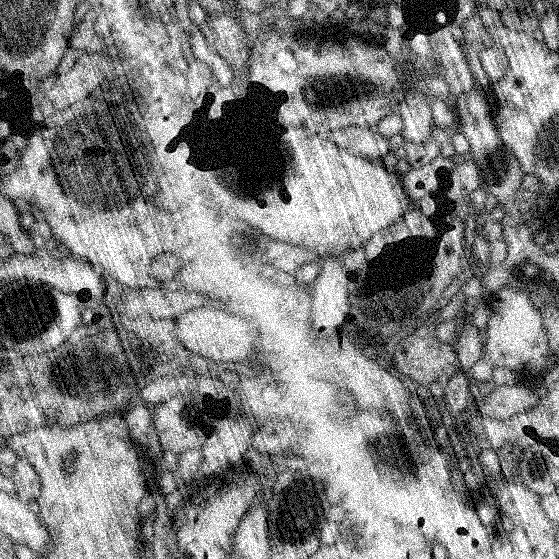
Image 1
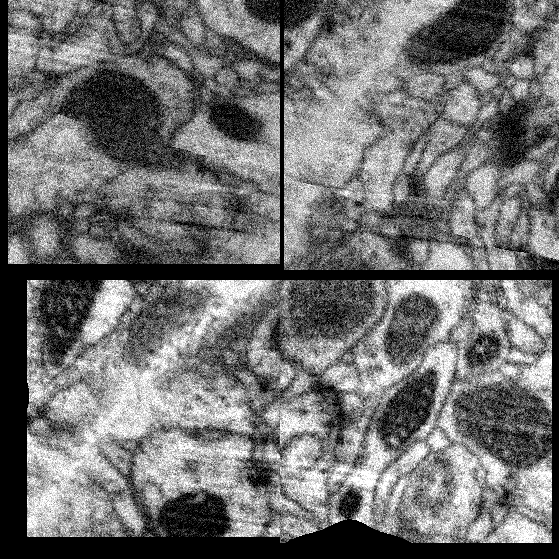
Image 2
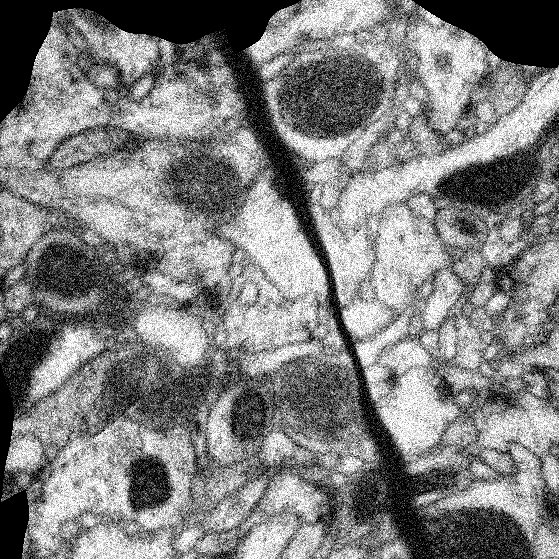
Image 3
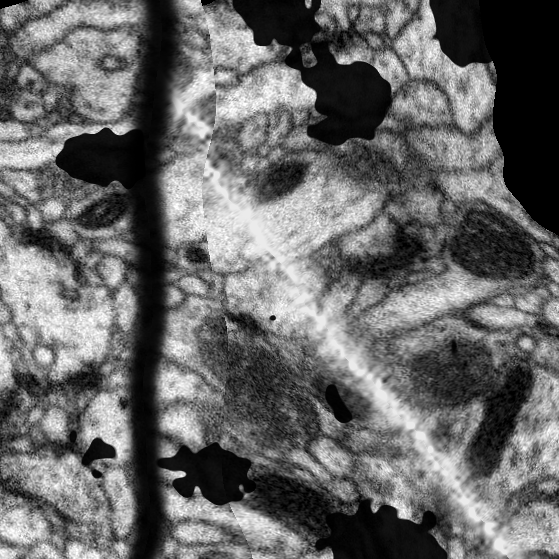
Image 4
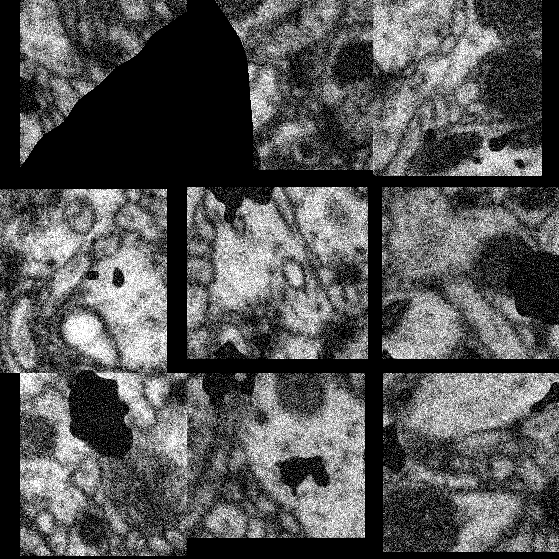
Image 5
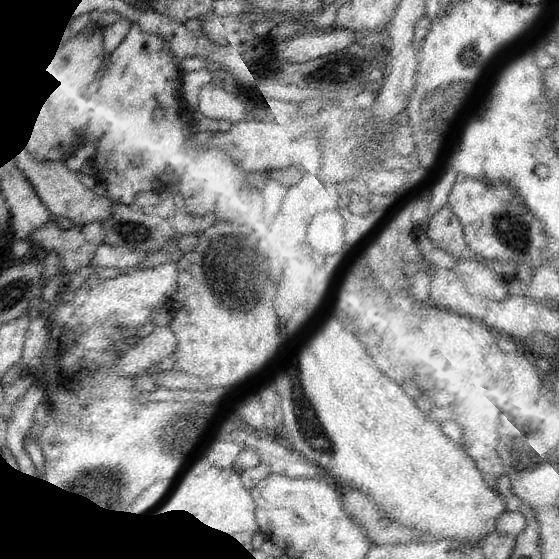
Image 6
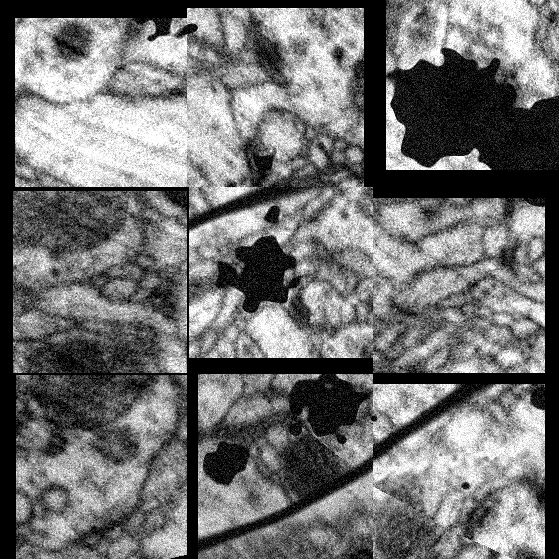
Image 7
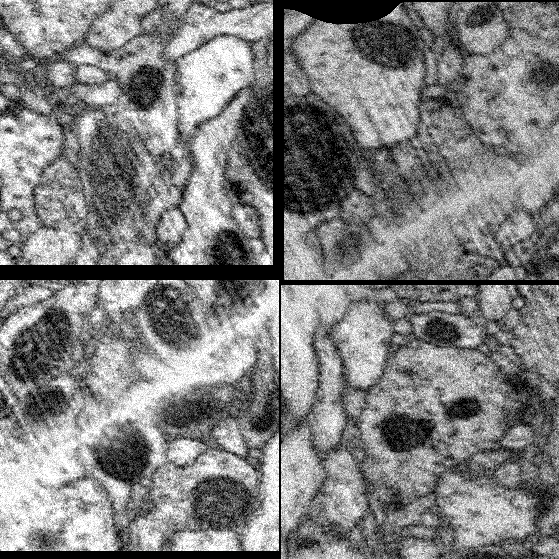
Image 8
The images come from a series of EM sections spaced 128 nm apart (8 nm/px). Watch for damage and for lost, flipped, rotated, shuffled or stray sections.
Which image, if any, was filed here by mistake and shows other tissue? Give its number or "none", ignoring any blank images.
8

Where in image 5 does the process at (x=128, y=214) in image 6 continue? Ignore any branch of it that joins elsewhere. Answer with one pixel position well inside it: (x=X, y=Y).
(x=532, y=195)

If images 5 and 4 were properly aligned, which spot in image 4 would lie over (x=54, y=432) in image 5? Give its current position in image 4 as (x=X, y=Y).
(x=257, y=298)

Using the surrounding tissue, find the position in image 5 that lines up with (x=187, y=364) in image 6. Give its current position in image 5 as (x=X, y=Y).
(x=416, y=199)

